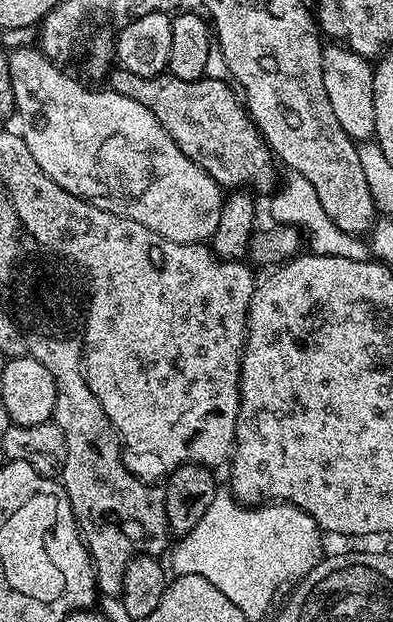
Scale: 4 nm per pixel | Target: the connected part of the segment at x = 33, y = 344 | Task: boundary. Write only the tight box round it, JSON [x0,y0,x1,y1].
[27,336,172,597]

